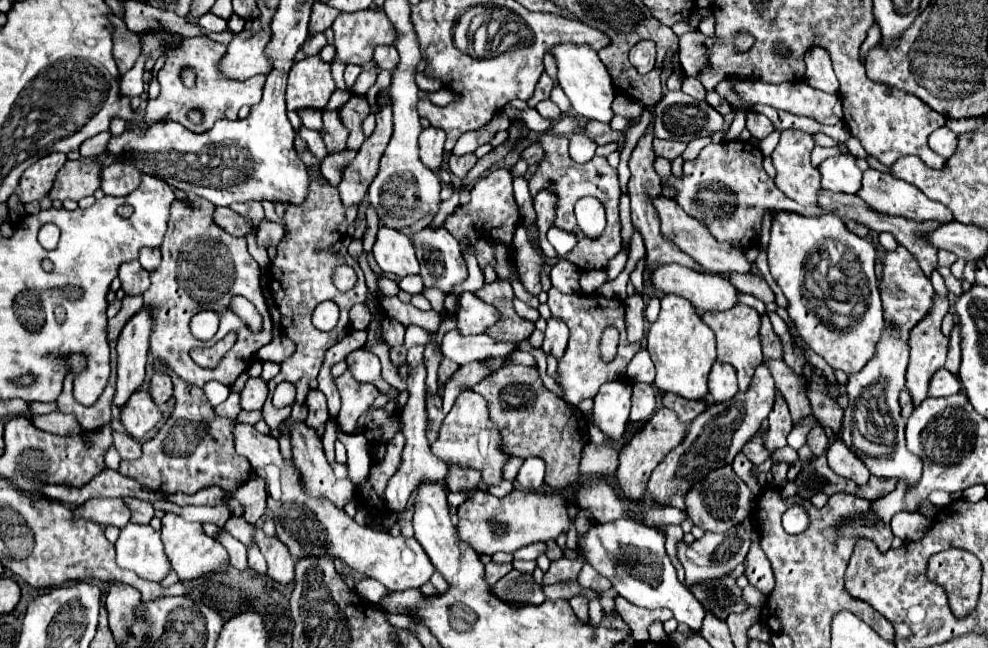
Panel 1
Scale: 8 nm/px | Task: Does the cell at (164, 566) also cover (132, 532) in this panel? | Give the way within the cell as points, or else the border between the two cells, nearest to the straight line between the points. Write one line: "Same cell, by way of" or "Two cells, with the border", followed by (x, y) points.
Same cell, by way of (155, 548)

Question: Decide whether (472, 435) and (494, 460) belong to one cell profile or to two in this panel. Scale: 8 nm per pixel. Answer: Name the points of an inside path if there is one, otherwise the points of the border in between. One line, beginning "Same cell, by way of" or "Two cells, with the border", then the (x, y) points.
Same cell, by way of (478, 457)

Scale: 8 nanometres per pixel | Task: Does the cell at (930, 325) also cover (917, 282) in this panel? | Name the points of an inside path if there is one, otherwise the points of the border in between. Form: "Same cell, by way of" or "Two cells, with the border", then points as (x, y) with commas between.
Two cells, with the border (907, 341), (910, 331), (918, 324), (920, 319), (923, 319), (930, 312), (936, 293)

